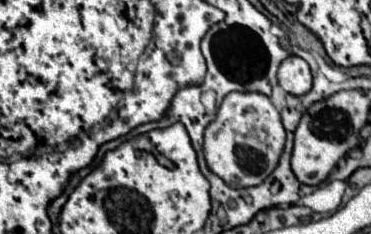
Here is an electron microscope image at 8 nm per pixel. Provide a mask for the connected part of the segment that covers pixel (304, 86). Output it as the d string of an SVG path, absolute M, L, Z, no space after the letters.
M288 57L278 69L278 83L290 95L304 95L312 89L312 75L310 67L300 57Z

